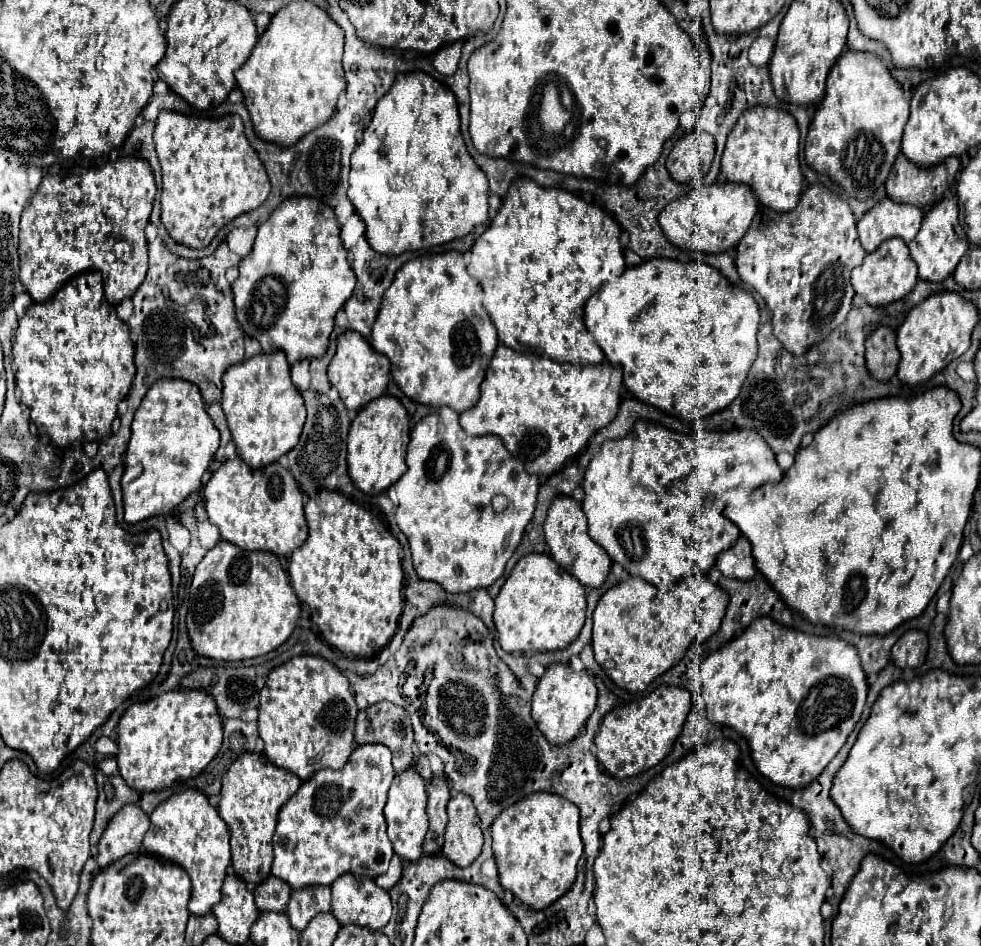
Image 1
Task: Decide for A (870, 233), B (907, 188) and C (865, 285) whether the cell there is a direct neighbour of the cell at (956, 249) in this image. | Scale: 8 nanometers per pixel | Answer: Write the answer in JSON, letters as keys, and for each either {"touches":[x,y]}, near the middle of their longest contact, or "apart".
{"A":{"touches":[919,227]},"B":{"touches":[936,202]},"C":{"touches":[913,260]}}

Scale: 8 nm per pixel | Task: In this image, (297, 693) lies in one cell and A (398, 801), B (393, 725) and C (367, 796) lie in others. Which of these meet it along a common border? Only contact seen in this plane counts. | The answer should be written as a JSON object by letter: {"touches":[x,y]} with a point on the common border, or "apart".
{"A":"apart","B":{"touches":[354,728]},"C":{"touches":[329,767]}}

